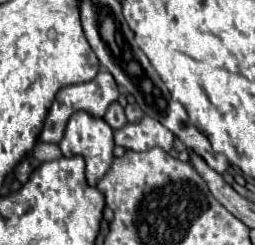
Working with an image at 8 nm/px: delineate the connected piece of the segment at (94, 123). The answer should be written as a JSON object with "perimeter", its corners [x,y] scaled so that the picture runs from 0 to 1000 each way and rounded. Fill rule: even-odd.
{"perimeter":[[[294,457],[263,498],[231,596],[263,645],[318,629],[341,669],[341,743],[380,751],[443,661],[443,522],[349,457]]]}

